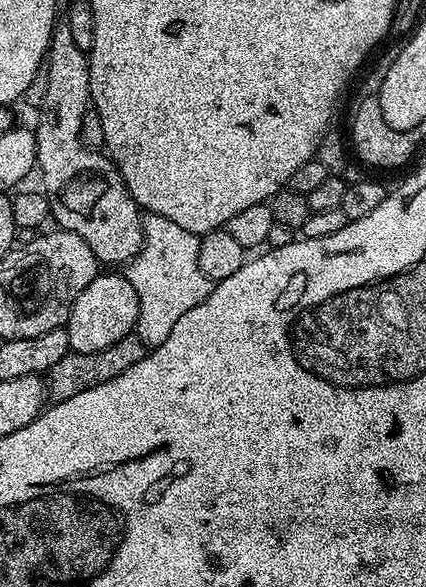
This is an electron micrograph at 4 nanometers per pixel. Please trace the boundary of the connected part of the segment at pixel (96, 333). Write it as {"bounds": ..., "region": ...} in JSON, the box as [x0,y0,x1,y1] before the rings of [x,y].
{"bounds":[66,273,138,353],"region":[[[99,273],[76,297],[72,313],[66,322],[70,350],[76,353],[100,353],[108,345],[116,345],[124,336],[131,334],[138,325],[138,298],[136,289],[126,280],[125,274],[106,275]]]}

